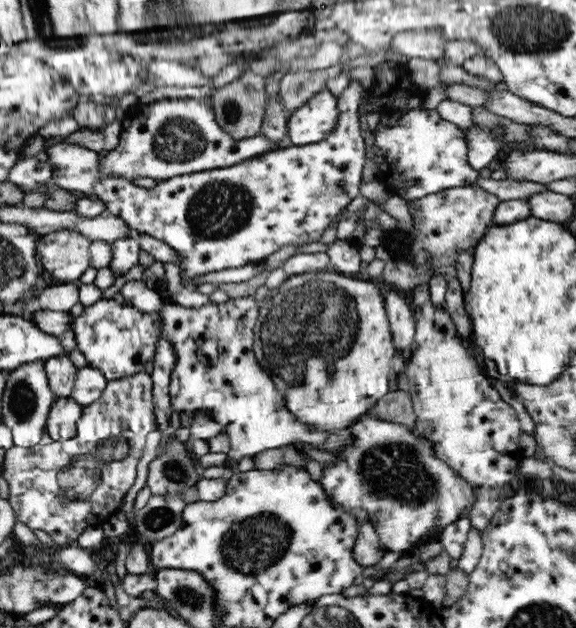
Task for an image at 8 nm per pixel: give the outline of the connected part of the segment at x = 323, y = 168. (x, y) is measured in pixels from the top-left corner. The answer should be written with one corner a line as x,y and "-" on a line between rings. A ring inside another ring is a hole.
351,78
350,85
338,96
338,118
335,126
319,142
305,146
291,145
273,149
224,169
203,170
185,176
175,176
152,188
145,189
122,178
110,178
98,172
101,154
79,144
57,143
47,151
53,165
55,187
78,190
83,196
96,197
105,204
106,212
125,221
129,229
147,233
165,242
179,260
179,275
183,286
207,274
227,268
239,268
250,262
265,260
283,246
307,245
319,240
325,229
353,198
359,196
361,171
365,164
365,141
359,127
359,91
361,84

